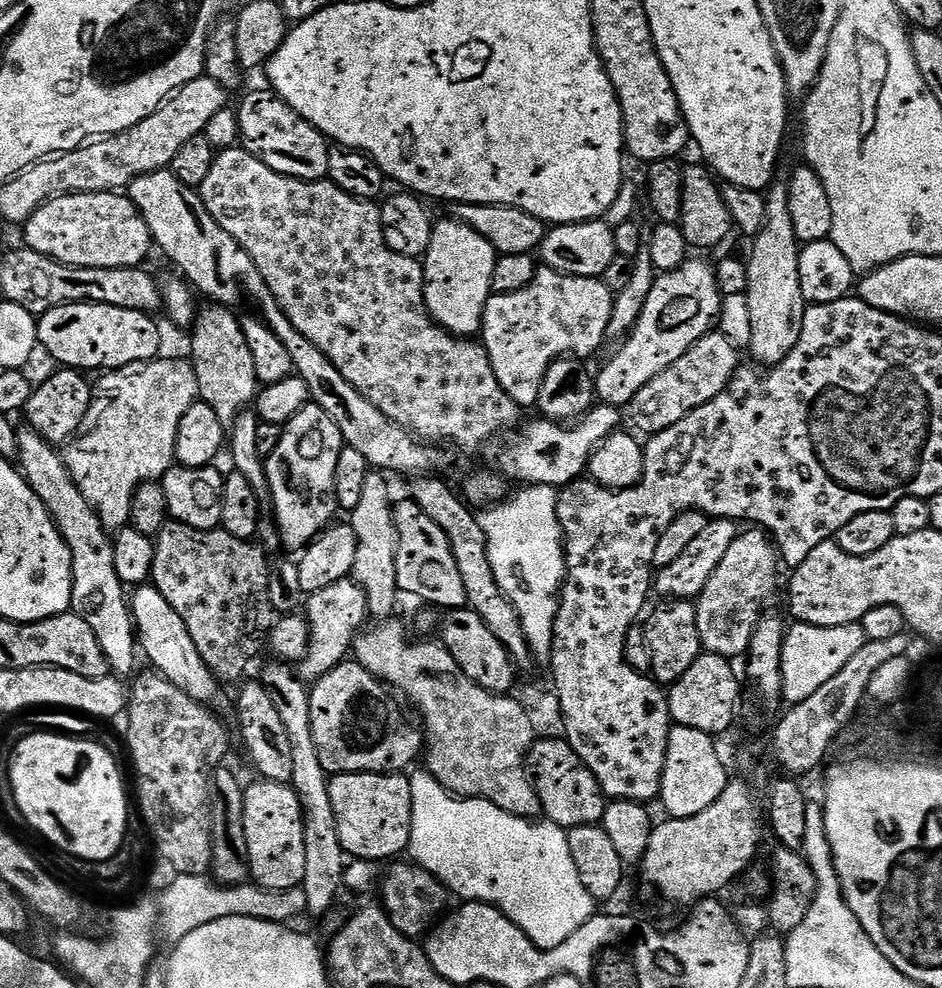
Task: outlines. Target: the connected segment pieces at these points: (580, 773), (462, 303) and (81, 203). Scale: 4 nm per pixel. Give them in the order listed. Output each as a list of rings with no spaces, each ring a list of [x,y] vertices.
[[[537,739],[528,752],[526,765],[528,774],[532,778],[532,784],[540,799],[543,813],[551,823],[557,824],[565,830],[578,826],[590,826],[600,824],[604,819],[604,812],[608,808],[610,800],[605,796],[598,778],[578,758],[575,750],[569,746],[567,739],[544,740]]]
[[[455,218],[447,219],[437,219],[433,223],[428,253],[422,258],[424,304],[429,315],[448,332],[461,338],[472,338],[481,331],[486,302],[493,295],[492,279],[498,253],[471,224]]]
[[[71,192],[69,196],[55,196],[22,225],[22,232],[23,243],[30,251],[75,268],[139,268],[154,252],[150,226],[146,226],[134,202],[120,192]]]

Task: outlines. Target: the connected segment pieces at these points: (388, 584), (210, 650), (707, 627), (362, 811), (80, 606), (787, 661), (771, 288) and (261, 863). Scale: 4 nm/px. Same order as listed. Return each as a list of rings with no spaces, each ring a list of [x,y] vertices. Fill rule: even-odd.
[[[379,470],[369,471],[366,486],[362,489],[362,498],[350,513],[350,523],[358,538],[358,558],[352,567],[352,576],[367,596],[368,614],[372,618],[391,617],[395,613],[392,611],[396,608],[396,596],[401,595],[396,569],[398,530],[394,499],[392,500],[392,492],[384,480],[387,480],[385,473]]]
[[[170,522],[161,530],[160,535],[155,537],[156,558],[154,560],[154,570],[152,571],[151,583],[166,598],[166,602],[170,602],[170,606],[174,606],[174,610],[178,610],[178,614],[182,618],[182,622],[186,622],[186,626],[190,630],[190,638],[194,638],[194,646],[198,646],[198,654],[202,654],[202,658],[208,663],[213,672],[221,678],[227,676],[240,676],[248,668],[248,663],[255,658],[260,652],[260,647],[265,647],[266,641],[269,639],[274,623],[274,609],[272,607],[272,590],[274,587],[274,572],[268,569],[268,556],[263,547],[259,543],[252,540],[243,540],[236,538],[234,534],[223,531],[220,528],[211,528],[210,530],[198,530],[194,526],[186,526],[185,524],[177,524]]]
[[[756,526],[747,530],[741,531],[734,546],[726,550],[726,558],[718,562],[718,570],[710,574],[710,582],[706,582],[695,601],[701,649],[729,658],[743,657],[752,645],[756,627],[765,615],[764,607],[776,592],[776,579],[782,569],[782,556],[773,537]]]
[[[338,772],[335,773],[331,779],[329,779],[328,789],[330,790],[330,802],[334,806],[334,818],[338,818],[338,838],[342,842],[345,853],[347,853],[347,855],[351,857],[352,860],[370,860],[375,862],[383,862],[382,860],[389,859],[388,861],[391,861],[393,858],[396,858],[391,858],[391,856],[396,856],[399,854],[399,852],[407,853],[409,851],[408,843],[410,842],[410,834],[412,833],[412,799],[410,798],[410,779],[407,775],[401,774],[399,772]]]
[[[20,430],[18,450],[18,468],[24,481],[31,486],[42,506],[52,515],[52,521],[56,523],[56,529],[60,531],[60,536],[72,555],[71,611],[90,622],[90,630],[94,630],[98,644],[108,658],[109,669],[117,677],[131,677],[137,671],[138,637],[130,600],[126,595],[126,585],[118,578],[118,566],[114,566],[116,545],[113,537],[98,518],[94,506],[90,506],[90,502],[82,498],[82,490],[78,490],[74,478],[70,478],[70,470],[64,464],[63,455],[53,445],[37,432]]]
[[[793,623],[784,637],[784,654],[782,660],[782,678],[784,679],[783,699],[789,705],[801,704],[818,690],[818,686],[826,686],[858,650],[866,643],[863,627],[860,624],[846,626],[810,626],[809,624]]]
[[[773,187],[767,193],[768,213],[764,228],[754,237],[752,257],[747,257],[750,302],[750,353],[753,361],[764,366],[781,364],[798,346],[802,334],[802,318],[806,303],[799,278],[799,258],[802,245],[796,239],[794,222],[790,218],[787,187]]]
[[[263,778],[257,781],[244,788],[244,829],[251,879],[270,890],[299,888],[306,874],[304,808],[291,783],[275,784]]]

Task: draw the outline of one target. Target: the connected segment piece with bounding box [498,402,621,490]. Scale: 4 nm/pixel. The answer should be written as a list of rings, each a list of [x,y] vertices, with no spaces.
[[[600,402],[579,420],[569,424],[547,418],[532,420],[528,425],[525,423],[515,433],[517,436],[501,450],[499,471],[513,481],[522,480],[520,482],[526,486],[550,484],[559,490],[565,484],[573,484],[587,473],[588,463],[605,438],[614,435],[621,427],[620,412],[617,405]]]

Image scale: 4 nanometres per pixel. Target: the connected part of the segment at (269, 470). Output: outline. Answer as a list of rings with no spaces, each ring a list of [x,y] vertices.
[[[314,403],[283,425],[283,430],[278,447],[266,457],[264,466],[272,495],[270,507],[276,511],[274,519],[283,547],[303,550],[333,523],[332,515],[338,512],[334,480],[340,452],[346,445],[334,418]]]

